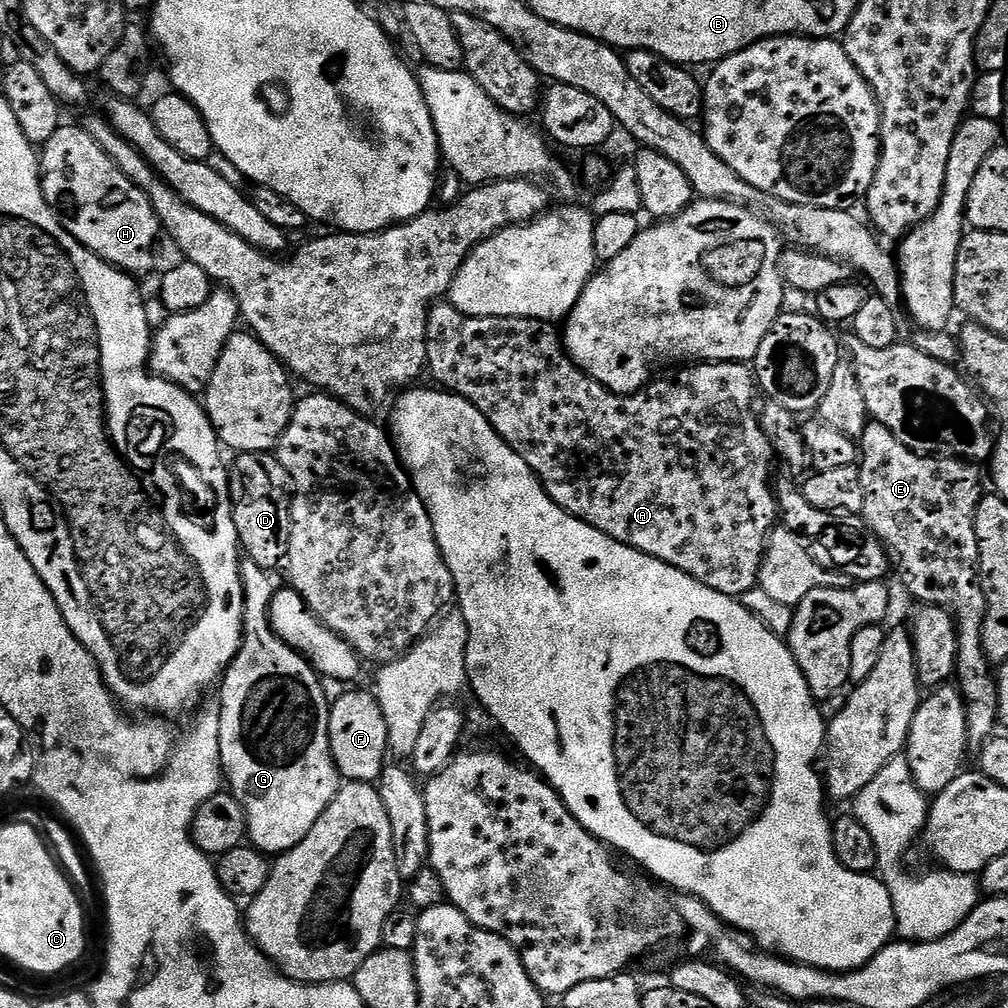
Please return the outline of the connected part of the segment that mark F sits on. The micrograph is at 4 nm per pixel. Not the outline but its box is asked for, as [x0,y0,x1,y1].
[328,692,390,782]

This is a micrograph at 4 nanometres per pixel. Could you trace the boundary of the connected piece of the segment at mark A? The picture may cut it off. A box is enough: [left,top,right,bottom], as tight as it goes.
[426,302,778,598]

